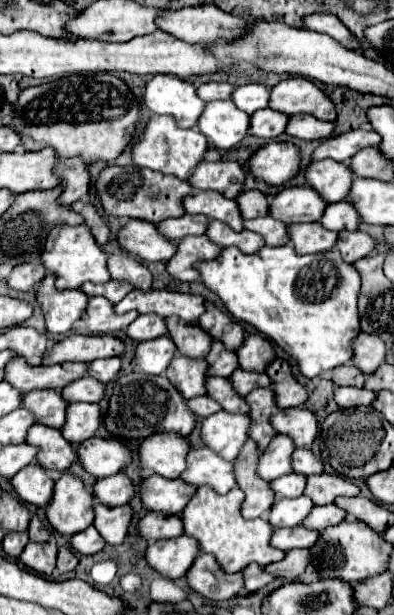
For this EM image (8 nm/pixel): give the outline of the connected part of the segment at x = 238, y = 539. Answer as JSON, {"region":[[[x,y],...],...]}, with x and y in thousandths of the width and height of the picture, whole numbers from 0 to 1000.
{"region":[[[520,789],[520,792],[500,795],[495,808],[464,828],[470,867],[490,870],[505,883],[505,893],[515,899],[546,902],[551,912],[561,915],[566,928],[581,928],[581,932],[612,928],[642,912],[662,915],[662,919],[683,919],[683,915],[713,912],[723,906],[723,896],[713,896],[683,883],[688,870],[693,870],[693,857],[683,847],[617,844],[617,837],[612,837],[617,811],[622,811],[622,802],[607,792],[596,792],[591,798],[581,798],[571,805],[556,805],[530,789]]]}

